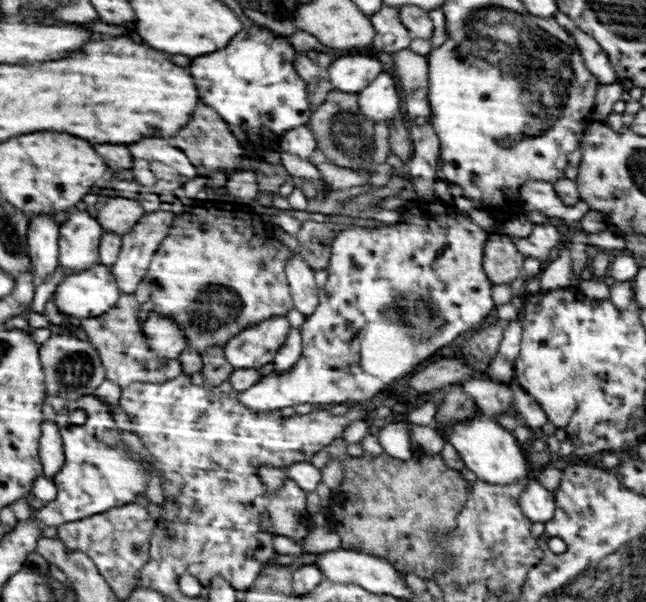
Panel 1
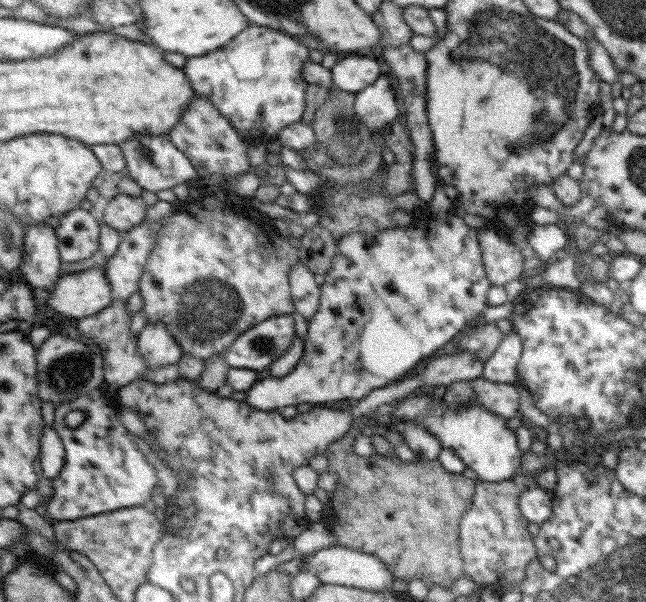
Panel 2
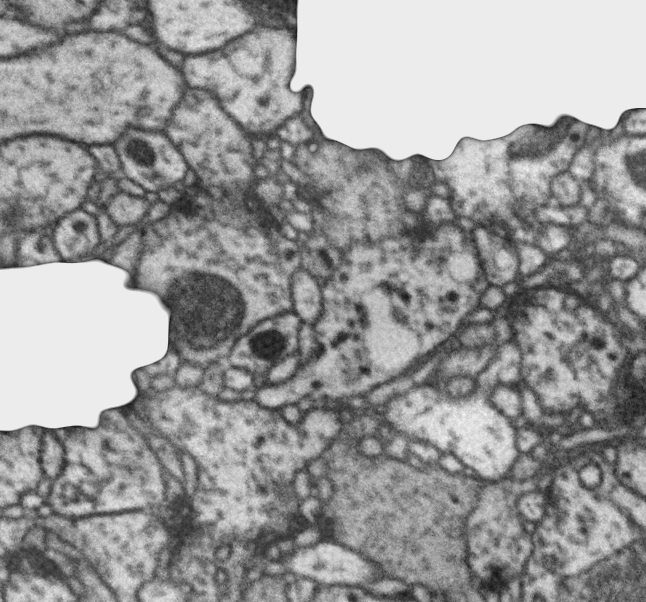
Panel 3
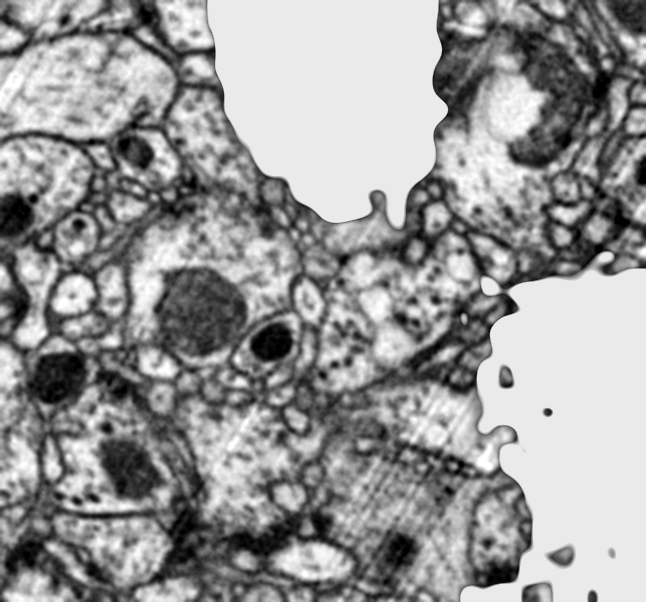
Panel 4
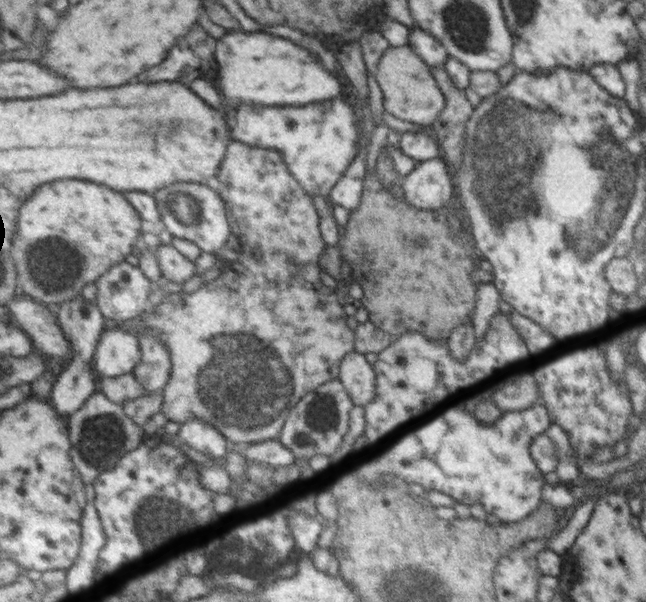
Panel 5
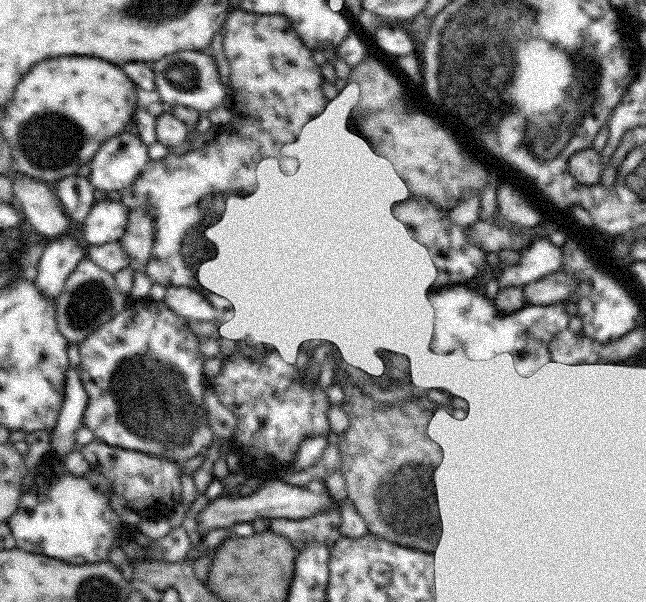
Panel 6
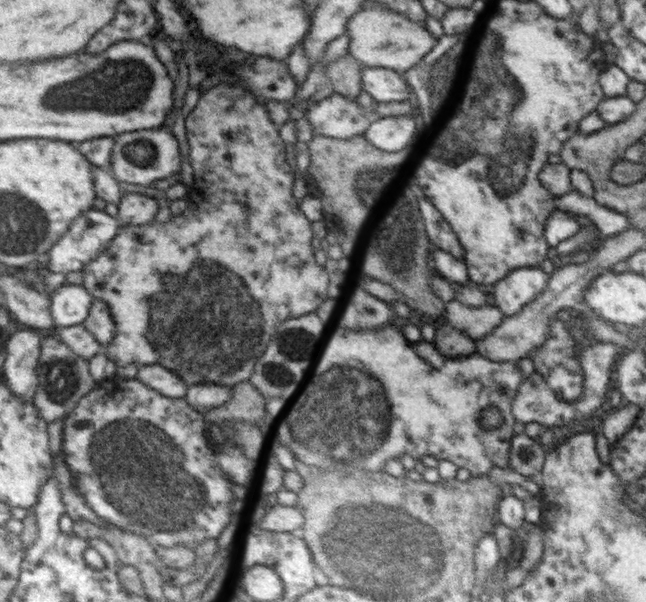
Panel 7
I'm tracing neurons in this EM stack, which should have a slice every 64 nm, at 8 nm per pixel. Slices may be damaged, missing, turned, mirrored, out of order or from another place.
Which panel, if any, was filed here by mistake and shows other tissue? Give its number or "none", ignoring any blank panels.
none

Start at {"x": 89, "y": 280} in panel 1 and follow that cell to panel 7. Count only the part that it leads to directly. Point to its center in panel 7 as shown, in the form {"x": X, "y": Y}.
{"x": 71, "y": 305}

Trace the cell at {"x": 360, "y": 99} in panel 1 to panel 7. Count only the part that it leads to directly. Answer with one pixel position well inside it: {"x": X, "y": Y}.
{"x": 389, "y": 133}

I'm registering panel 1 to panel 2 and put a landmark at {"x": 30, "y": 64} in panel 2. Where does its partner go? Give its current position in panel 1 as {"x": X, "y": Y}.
{"x": 30, "y": 64}

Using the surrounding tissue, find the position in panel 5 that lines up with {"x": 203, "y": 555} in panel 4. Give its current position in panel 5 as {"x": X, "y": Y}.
{"x": 218, "y": 581}

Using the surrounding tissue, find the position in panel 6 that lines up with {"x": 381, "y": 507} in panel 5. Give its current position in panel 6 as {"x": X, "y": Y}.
{"x": 394, "y": 414}

